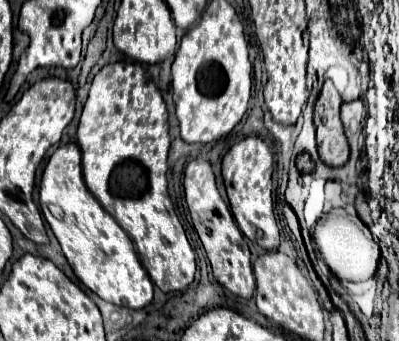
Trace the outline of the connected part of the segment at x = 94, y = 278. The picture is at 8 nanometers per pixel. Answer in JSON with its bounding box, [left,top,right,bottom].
[38,142,152,310]

